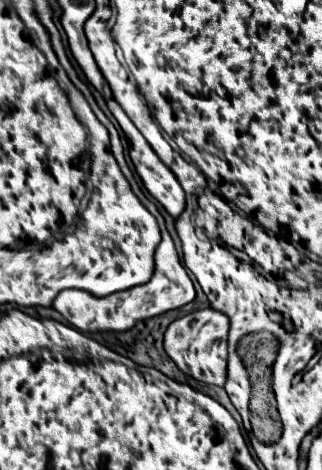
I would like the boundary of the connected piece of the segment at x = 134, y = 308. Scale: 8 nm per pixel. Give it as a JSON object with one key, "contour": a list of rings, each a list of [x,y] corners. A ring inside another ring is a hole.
{"contour":[[[118,164],[118,166],[120,166],[120,170],[122,170],[124,176],[128,178],[132,191],[147,207],[148,211],[155,216],[160,232],[162,232],[162,242],[158,244],[156,256],[154,256],[156,258],[156,270],[154,270],[154,276],[152,276],[152,280],[148,284],[142,284],[140,288],[132,288],[128,292],[118,292],[118,294],[112,294],[112,296],[106,296],[104,300],[100,300],[96,296],[88,296],[88,292],[62,290],[54,298],[52,308],[58,310],[80,332],[108,332],[108,330],[112,330],[112,332],[126,332],[126,330],[130,330],[140,320],[148,320],[148,318],[158,316],[162,312],[168,312],[168,310],[176,310],[176,308],[186,306],[196,296],[194,286],[192,286],[192,280],[188,278],[186,268],[180,264],[178,252],[176,252],[174,242],[172,242],[172,238],[168,234],[162,214],[160,214],[153,202],[151,204],[147,202],[144,193],[133,183],[136,182],[136,178],[134,178],[132,170],[130,168],[124,168],[128,164]]]}

